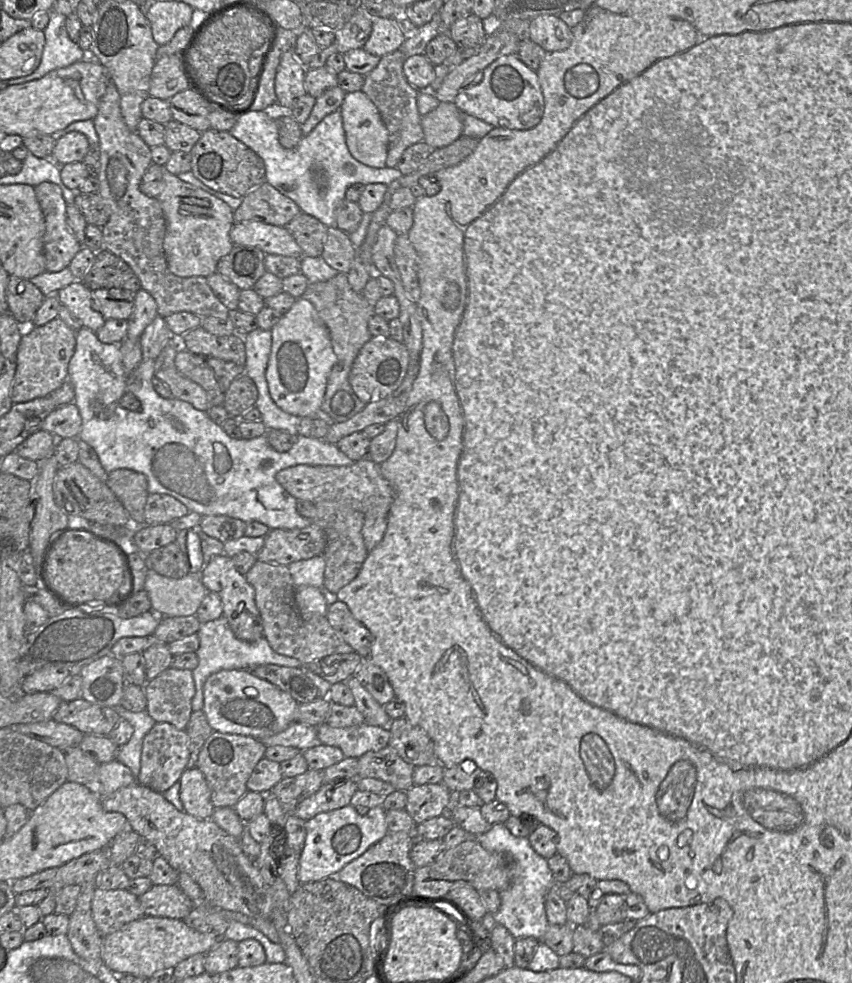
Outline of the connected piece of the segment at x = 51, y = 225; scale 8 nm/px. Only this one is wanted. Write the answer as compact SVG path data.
M43 182L35 186L34 190L46 226L43 236L45 271L60 272L68 268L83 245L75 238L67 225L67 204L60 187L51 182Z

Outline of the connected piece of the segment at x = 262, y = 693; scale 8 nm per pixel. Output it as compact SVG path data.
M220 670L203 685L203 708L214 731L249 736L257 740L278 734L296 721L299 703L272 683L246 670Z

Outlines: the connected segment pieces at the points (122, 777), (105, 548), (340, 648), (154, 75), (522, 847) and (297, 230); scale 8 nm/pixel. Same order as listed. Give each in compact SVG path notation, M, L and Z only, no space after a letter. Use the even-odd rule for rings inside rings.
M113 760L100 763L94 778L85 785L100 796L108 796L122 787L135 783L137 780L131 770L117 760Z
M71 530L46 549L47 559L43 583L56 597L64 602L87 600L120 600L130 588L129 575L124 574L119 550L94 533Z
M261 561L244 575L255 590L263 636L278 654L296 658L305 666L332 654L348 654L354 650L333 629L325 616L303 617L295 606L295 587L288 566Z
M177 54L158 58L151 72L149 96L169 101L174 95L188 89Z
M503 823L494 824L487 832L477 836L470 836L469 838L477 840L480 845L489 852L509 855L514 860L514 877L508 887L499 892L501 905L497 912L492 913L496 922L503 925L515 939L533 937L540 940L549 926L545 911L545 898L551 887L557 883L553 878L547 859L535 852L527 837L514 836Z
M300 213L285 228L291 233L305 257L320 257L328 227L308 214Z

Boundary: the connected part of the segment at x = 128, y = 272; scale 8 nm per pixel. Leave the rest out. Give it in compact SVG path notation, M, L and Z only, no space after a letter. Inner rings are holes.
M100 250L96 252L94 262L92 263L82 280L77 281L82 281L82 283L91 291L99 289L117 288L137 292L142 289L139 278L130 268L130 266L121 258L106 250Z

